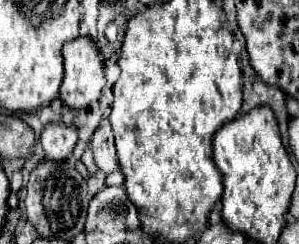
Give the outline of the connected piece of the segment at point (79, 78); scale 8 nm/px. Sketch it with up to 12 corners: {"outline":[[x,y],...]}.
{"outline":[[96,43],[64,45],[60,101],[88,109],[106,85]]}

